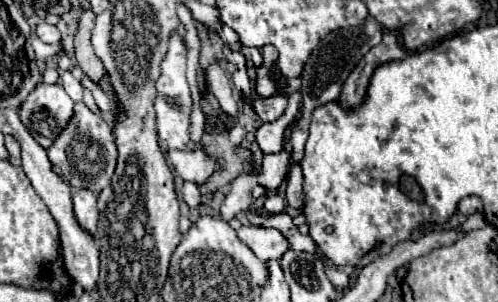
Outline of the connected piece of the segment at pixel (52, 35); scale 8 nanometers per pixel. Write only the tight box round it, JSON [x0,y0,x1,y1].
[35,22,61,44]

